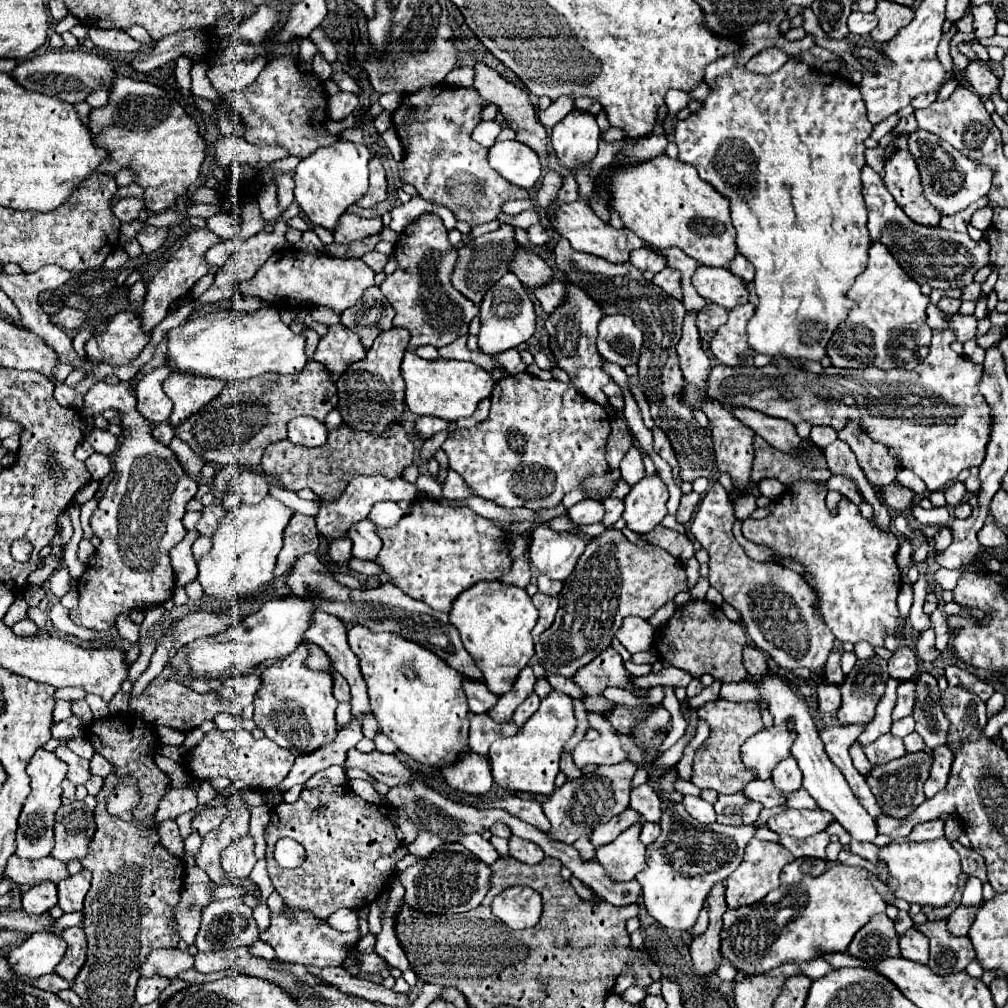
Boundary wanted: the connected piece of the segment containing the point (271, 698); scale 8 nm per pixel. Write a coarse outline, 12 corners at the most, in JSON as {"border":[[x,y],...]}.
{"border":[[300,643],[268,665],[254,723],[294,755],[338,731],[332,671]]}

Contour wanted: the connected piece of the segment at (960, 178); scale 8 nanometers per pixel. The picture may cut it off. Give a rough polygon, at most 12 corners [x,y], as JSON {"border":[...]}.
{"border":[[924,129],[908,137],[924,197],[954,215],[992,173]]}

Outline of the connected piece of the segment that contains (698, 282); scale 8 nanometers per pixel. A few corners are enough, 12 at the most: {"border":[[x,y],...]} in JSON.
{"border":[[700,265],[692,283],[726,309],[748,303],[748,283],[726,267]]}

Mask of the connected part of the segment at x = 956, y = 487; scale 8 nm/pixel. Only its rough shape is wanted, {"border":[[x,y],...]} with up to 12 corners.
{"border":[[962,481],[944,487],[948,509],[956,509],[966,497]]}

